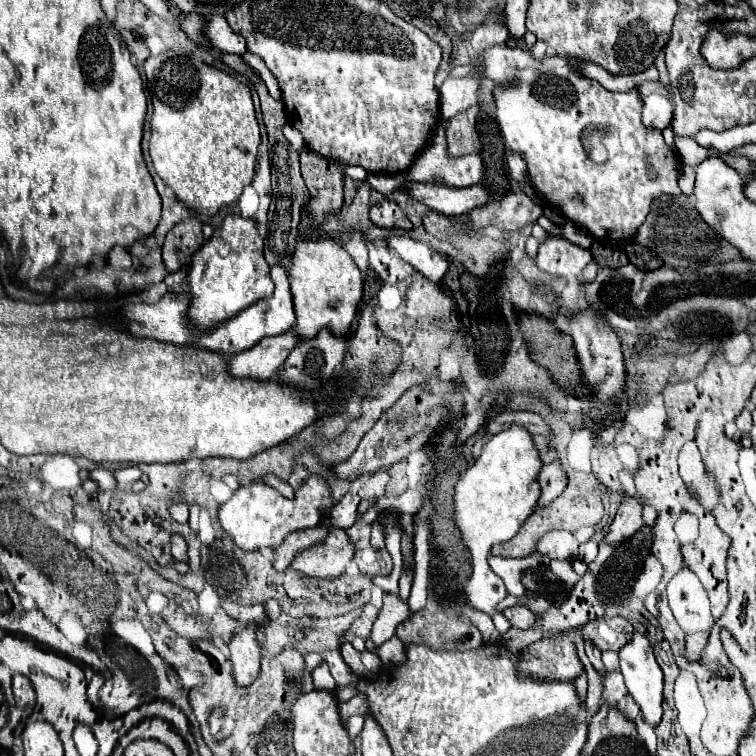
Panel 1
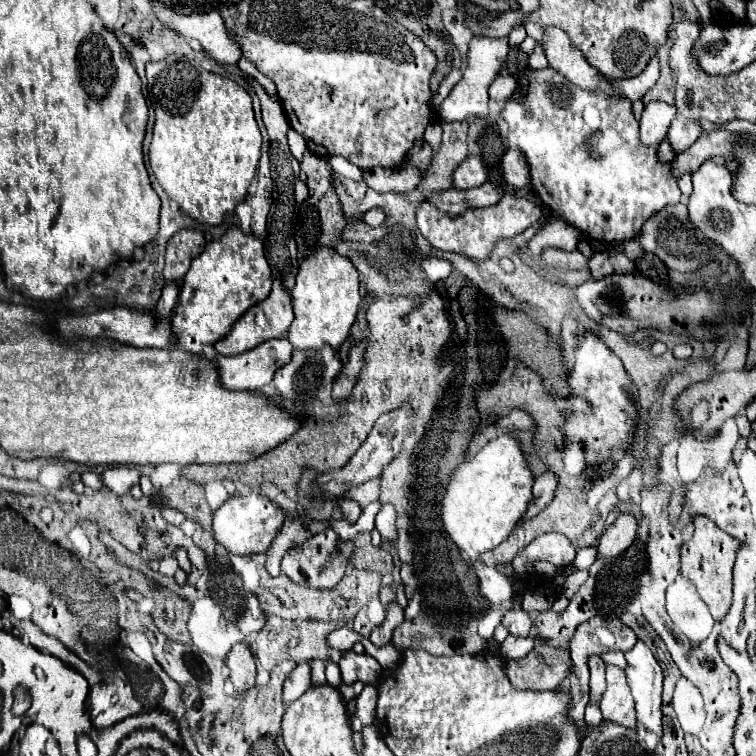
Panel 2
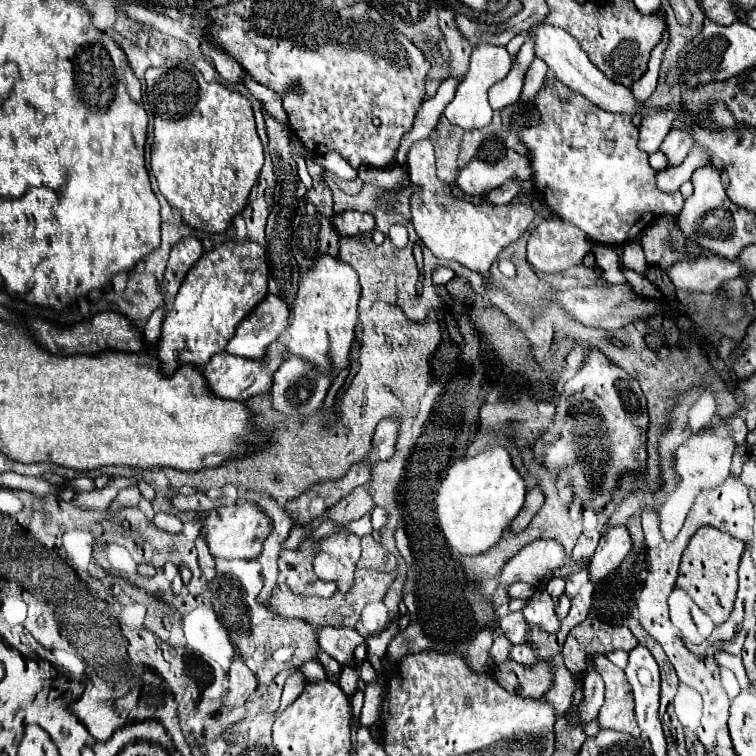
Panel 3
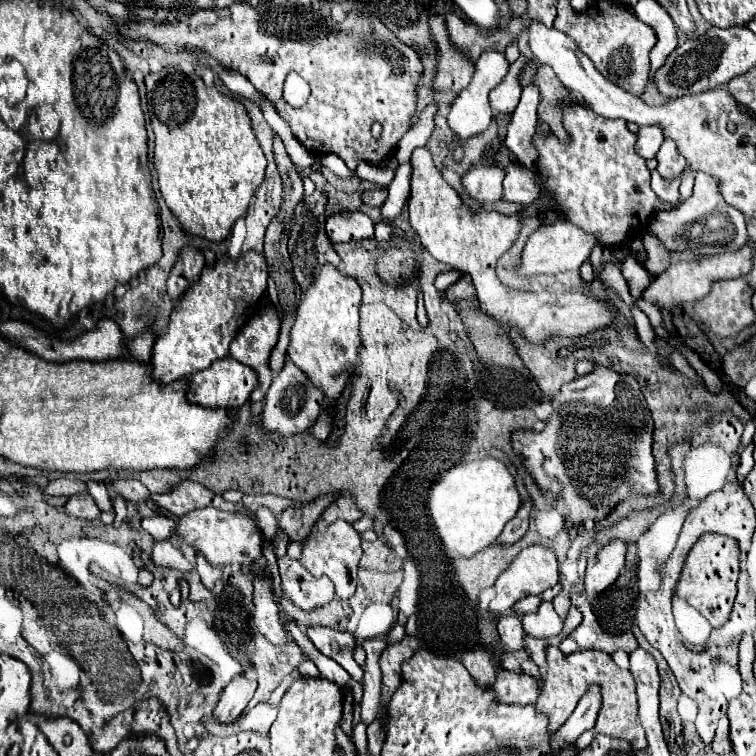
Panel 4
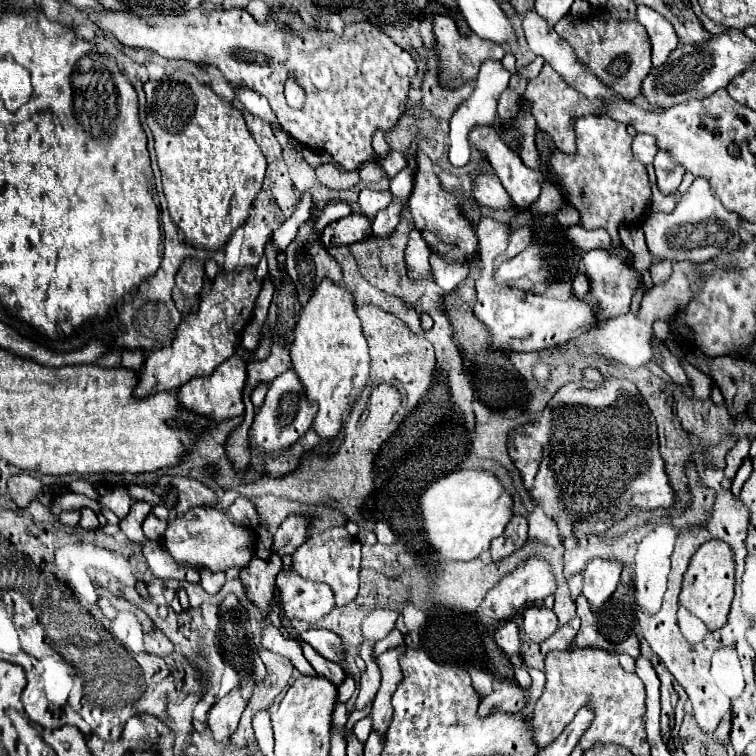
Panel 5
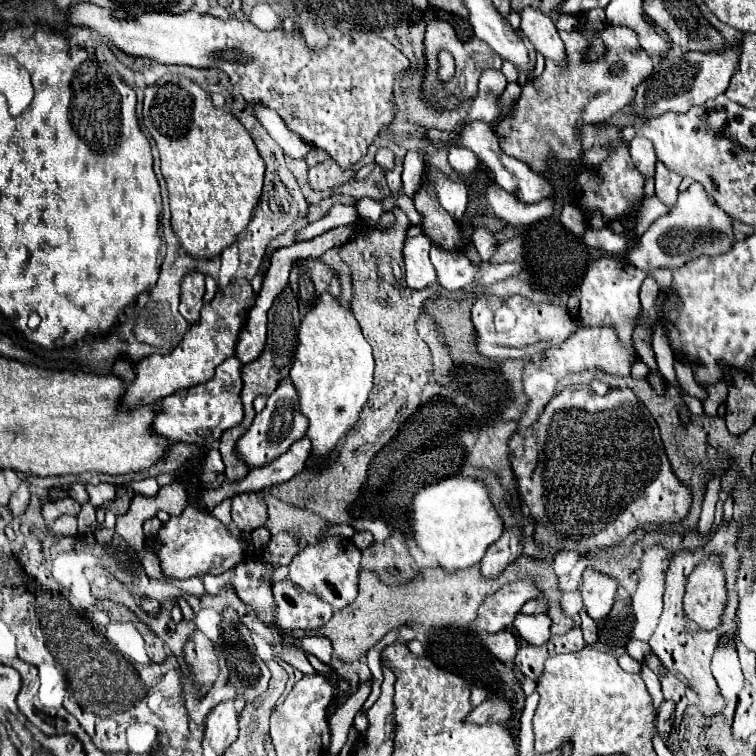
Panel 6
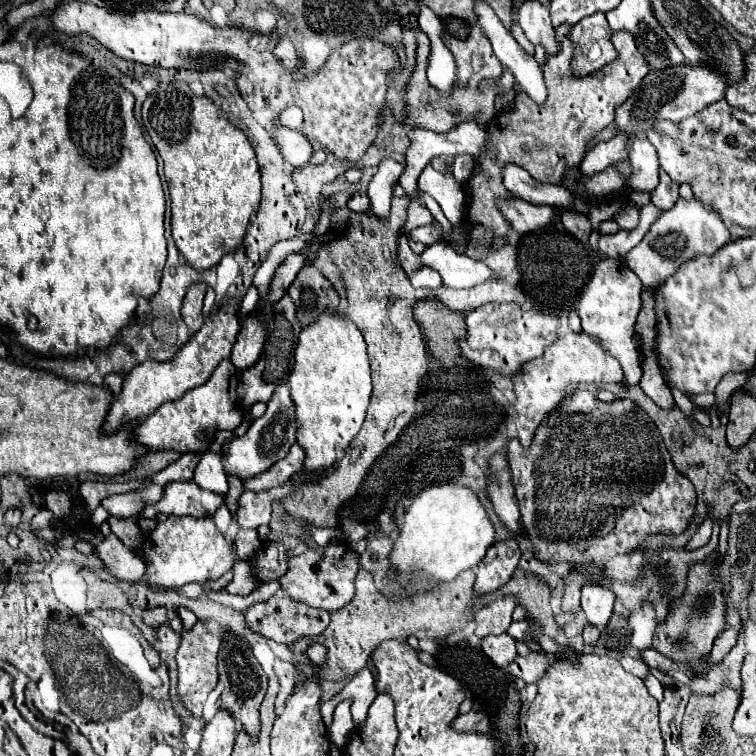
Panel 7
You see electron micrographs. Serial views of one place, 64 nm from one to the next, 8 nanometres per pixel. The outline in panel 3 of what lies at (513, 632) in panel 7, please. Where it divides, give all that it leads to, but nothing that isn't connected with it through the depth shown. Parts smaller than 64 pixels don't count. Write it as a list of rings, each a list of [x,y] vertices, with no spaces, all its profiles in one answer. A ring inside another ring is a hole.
[[[534,592],[522,614],[530,626],[542,626],[548,632],[556,632],[556,628],[560,628],[560,620],[554,614],[554,600],[548,592]]]

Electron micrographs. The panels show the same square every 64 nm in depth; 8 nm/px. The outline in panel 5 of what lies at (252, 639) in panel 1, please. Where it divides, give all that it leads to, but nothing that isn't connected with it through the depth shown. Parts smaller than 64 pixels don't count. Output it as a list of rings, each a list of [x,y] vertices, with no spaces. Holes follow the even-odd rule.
[[[236,688],[236,690],[230,690],[224,698],[220,698],[212,706],[210,716],[208,716],[208,728],[216,742],[228,740],[236,732],[238,720],[246,704],[248,704],[248,698],[244,698],[242,688]]]

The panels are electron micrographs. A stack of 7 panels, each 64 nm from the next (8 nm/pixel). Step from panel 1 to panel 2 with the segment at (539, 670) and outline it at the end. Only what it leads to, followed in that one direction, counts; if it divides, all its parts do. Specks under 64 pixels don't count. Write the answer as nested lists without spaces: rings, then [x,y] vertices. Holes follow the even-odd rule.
[[[540,640],[528,656],[506,662],[508,678],[514,688],[548,690],[562,684],[572,670],[570,650],[566,646],[554,648],[546,640]]]

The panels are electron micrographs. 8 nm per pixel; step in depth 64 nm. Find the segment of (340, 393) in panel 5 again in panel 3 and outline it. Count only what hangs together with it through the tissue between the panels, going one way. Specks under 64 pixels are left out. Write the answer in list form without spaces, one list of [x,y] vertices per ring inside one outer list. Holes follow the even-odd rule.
[[[320,256],[308,266],[298,280],[298,292],[292,312],[292,324],[288,328],[290,354],[312,360],[322,372],[330,370],[332,378],[348,366],[348,352],[354,342],[354,328],[358,322],[360,284],[354,268],[340,258]]]

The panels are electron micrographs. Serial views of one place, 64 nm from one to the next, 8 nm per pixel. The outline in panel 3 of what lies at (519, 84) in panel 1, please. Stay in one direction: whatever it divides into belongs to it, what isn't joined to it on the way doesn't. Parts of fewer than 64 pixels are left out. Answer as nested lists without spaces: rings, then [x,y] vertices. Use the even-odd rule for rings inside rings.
[[[548,76],[544,78],[544,86],[540,88],[540,92],[536,94],[534,110],[540,114],[540,122],[536,126],[518,128],[512,118],[510,128],[518,132],[520,142],[528,148],[536,192],[562,220],[578,226],[582,232],[588,234],[592,242],[622,244],[634,240],[652,222],[652,218],[680,212],[684,204],[682,194],[666,194],[658,190],[656,170],[648,162],[648,152],[642,152],[638,148],[638,128],[632,124],[628,114],[606,112],[586,100],[582,94],[576,94],[568,86],[564,86],[558,78],[550,80]]]

